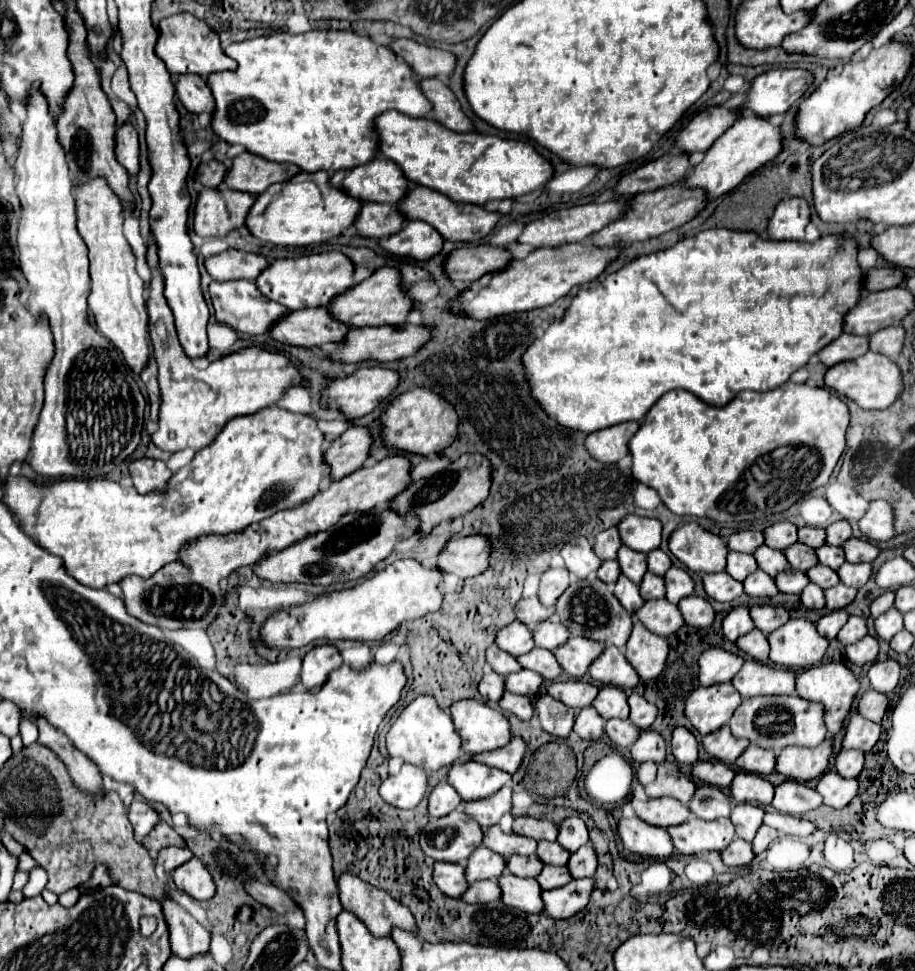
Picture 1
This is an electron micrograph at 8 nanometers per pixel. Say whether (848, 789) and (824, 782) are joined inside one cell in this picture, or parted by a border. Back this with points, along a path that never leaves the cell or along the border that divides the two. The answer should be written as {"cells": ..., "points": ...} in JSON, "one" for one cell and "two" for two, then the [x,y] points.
{"cells":"one","points":[[836,785]]}

